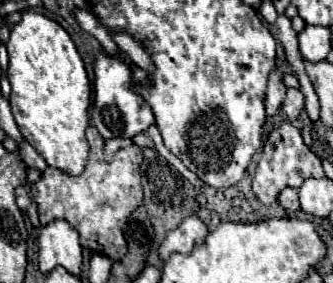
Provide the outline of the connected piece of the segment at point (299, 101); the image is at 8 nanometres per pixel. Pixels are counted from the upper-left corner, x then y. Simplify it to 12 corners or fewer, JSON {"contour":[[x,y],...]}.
{"contour":[[287,88],[283,114],[297,120],[305,108],[301,88]]}

